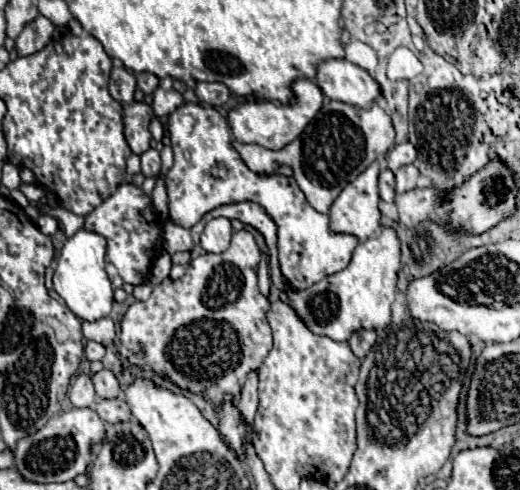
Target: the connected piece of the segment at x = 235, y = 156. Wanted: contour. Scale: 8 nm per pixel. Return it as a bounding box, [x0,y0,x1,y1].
[166,104,360,290]

